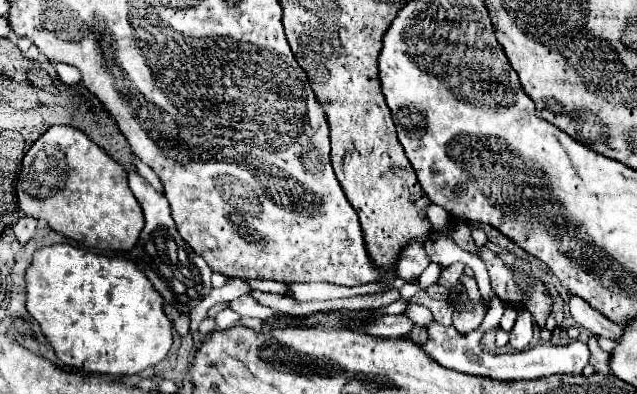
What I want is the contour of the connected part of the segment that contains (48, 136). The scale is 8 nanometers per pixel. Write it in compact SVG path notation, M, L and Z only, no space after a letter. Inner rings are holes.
M55 125L47 129L25 153L21 161L23 169L17 177L17 201L25 215L43 219L49 227L77 243L107 251L129 251L143 229L143 211L133 197L123 167L113 161L99 145L95 145L85 133L69 125Z

